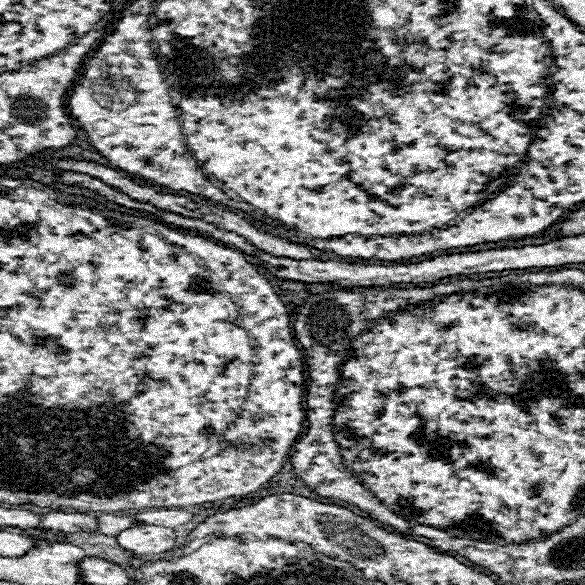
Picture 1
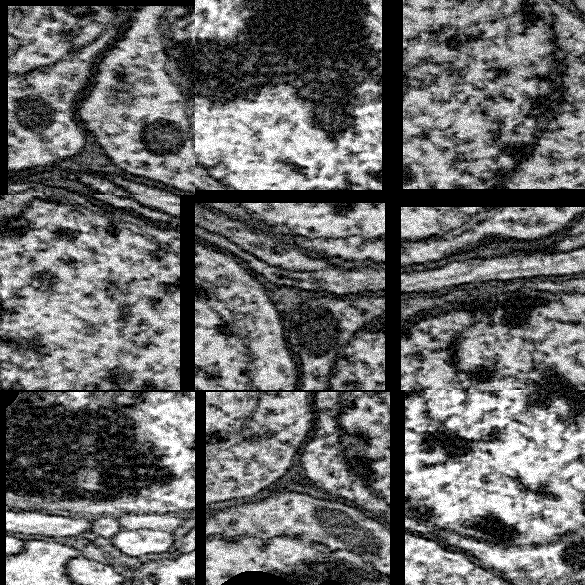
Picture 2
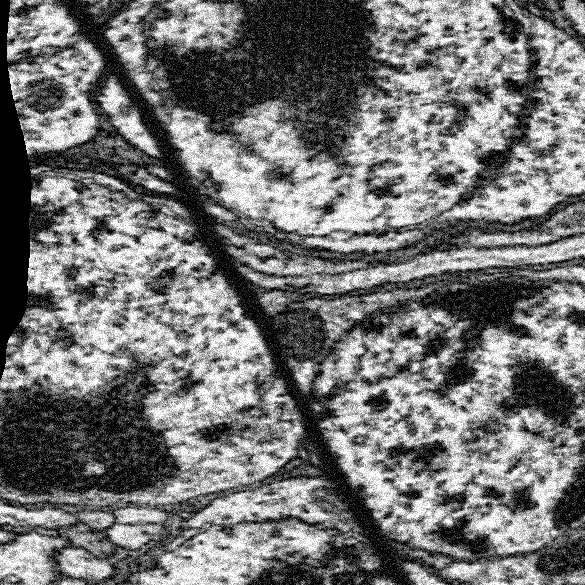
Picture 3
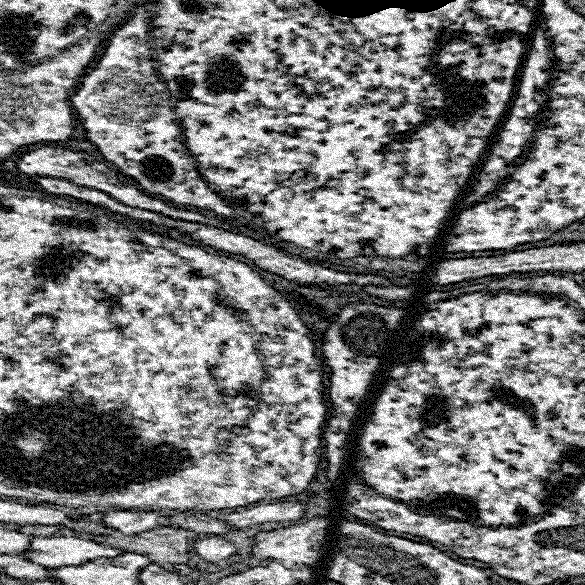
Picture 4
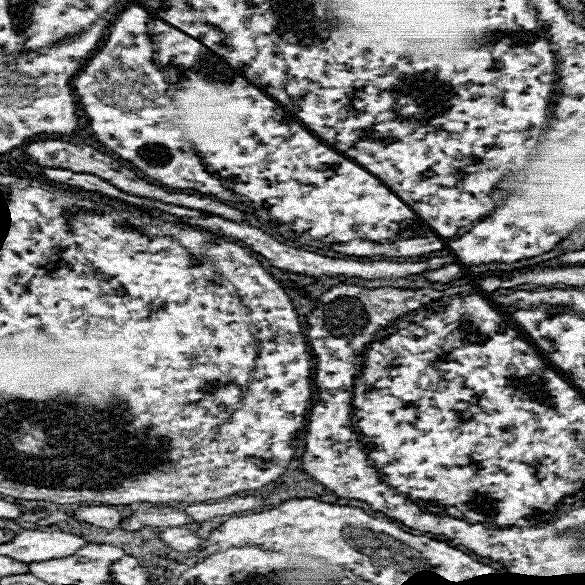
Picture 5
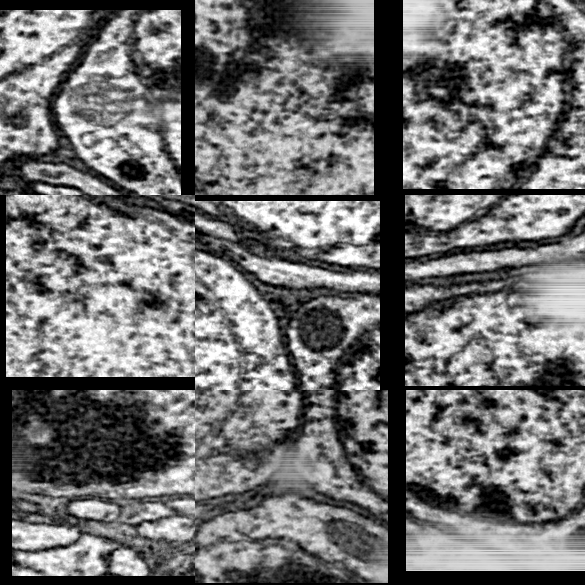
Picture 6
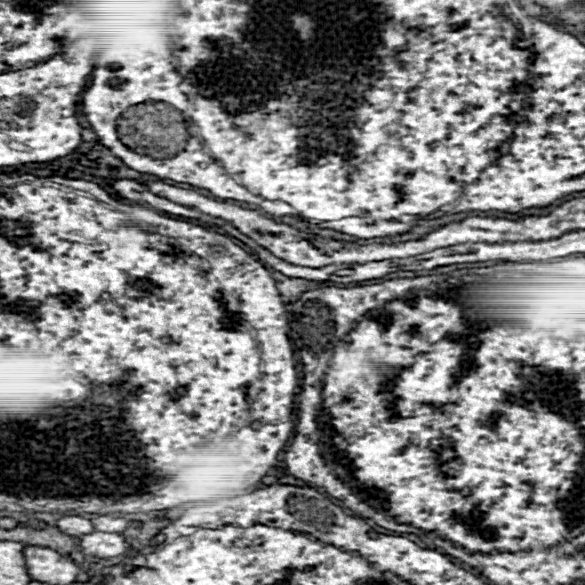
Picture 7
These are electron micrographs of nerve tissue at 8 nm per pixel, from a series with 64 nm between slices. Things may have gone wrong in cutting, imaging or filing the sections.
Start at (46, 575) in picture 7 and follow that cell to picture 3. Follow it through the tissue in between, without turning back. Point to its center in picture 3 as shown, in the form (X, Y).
(76, 563)

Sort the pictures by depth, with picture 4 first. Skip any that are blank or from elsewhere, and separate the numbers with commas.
4, 5, 6, 1, 2, 3, 7

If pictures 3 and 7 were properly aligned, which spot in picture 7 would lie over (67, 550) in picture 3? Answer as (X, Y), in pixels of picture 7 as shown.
(57, 556)

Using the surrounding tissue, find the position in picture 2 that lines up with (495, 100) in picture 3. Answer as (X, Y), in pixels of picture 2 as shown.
(513, 91)

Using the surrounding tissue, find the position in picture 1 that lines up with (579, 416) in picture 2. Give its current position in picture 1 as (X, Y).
(565, 416)

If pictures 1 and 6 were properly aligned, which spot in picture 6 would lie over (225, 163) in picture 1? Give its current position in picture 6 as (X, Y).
(209, 162)

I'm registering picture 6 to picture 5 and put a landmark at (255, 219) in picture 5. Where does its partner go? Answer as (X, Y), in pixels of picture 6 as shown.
(236, 234)

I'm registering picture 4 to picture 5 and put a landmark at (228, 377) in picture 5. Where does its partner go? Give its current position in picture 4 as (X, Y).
(241, 387)

